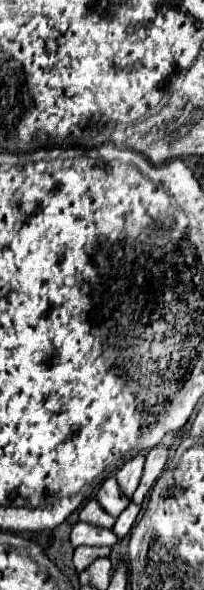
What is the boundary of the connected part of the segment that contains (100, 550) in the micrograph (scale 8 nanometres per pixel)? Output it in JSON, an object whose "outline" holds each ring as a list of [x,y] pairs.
{"outline":[[[77,547],[75,549],[75,555],[73,555],[73,563],[75,563],[75,569],[77,571],[83,571],[87,569],[95,559],[99,557],[107,557],[111,553],[111,547]]]}

